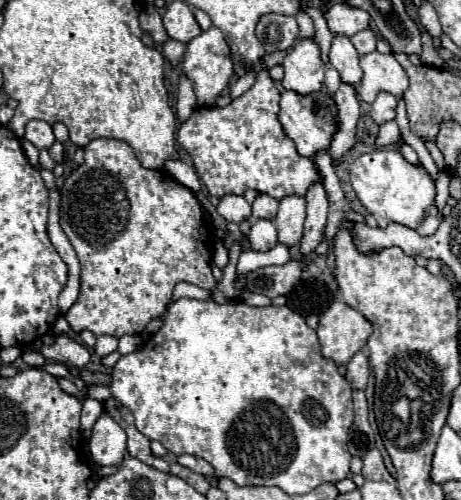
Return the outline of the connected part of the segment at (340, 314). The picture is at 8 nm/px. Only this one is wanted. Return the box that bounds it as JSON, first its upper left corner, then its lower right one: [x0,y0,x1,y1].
[316,302,372,366]

